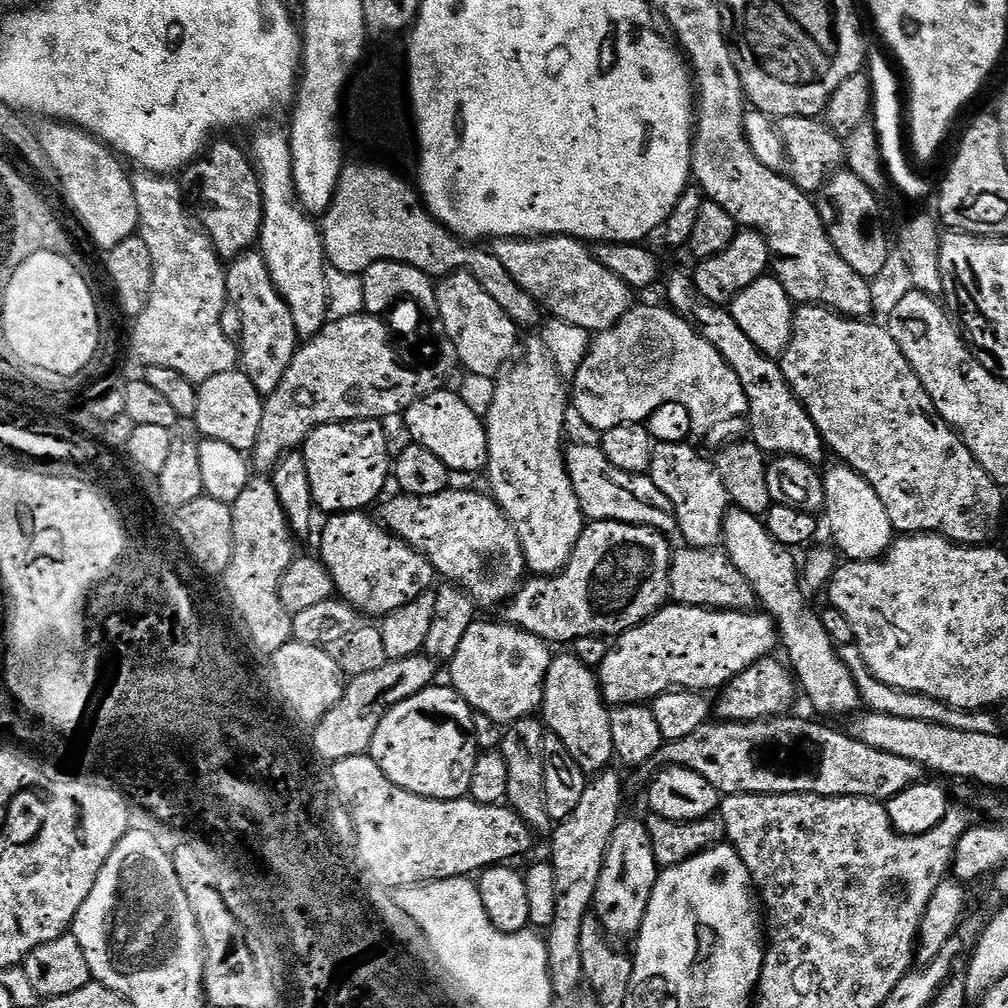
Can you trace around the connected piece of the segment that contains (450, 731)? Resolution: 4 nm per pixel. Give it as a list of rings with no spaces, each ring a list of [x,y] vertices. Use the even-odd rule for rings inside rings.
[[[440,687],[422,690],[391,708],[378,722],[378,730],[374,730],[370,754],[394,786],[431,800],[462,800],[468,796],[470,774],[474,774],[478,755],[468,733],[474,713],[455,688]]]

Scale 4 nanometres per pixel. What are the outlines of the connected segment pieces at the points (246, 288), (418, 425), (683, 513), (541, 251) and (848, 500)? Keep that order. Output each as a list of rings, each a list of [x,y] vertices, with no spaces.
[[[249,250],[237,256],[227,265],[228,304],[236,307],[240,319],[240,340],[238,336],[238,360],[242,370],[254,382],[261,396],[267,397],[282,382],[282,374],[290,366],[298,347],[298,337],[290,306],[280,297],[280,292],[270,278],[263,255]]]
[[[441,390],[430,394],[426,398],[422,398],[418,402],[414,402],[414,406],[410,406],[404,413],[403,423],[408,423],[408,432],[413,436],[411,438],[417,445],[424,447],[447,466],[453,473],[457,472],[476,472],[487,469],[488,466],[488,430],[485,421],[463,400],[460,396],[455,396],[449,390]]]
[[[685,442],[683,444],[656,444],[652,449],[652,464],[650,469],[650,475],[654,486],[658,486],[658,490],[662,490],[662,494],[666,494],[666,498],[670,498],[670,506],[674,510],[676,515],[676,526],[679,532],[679,535],[684,535],[683,543],[689,548],[716,548],[717,545],[721,543],[722,537],[724,535],[724,519],[728,513],[730,507],[730,501],[728,499],[728,491],[726,486],[722,482],[722,478],[718,474],[715,463],[711,459],[708,460],[704,456],[699,456],[694,449],[691,448],[691,443]]]
[[[572,236],[496,240],[490,250],[549,317],[582,326],[590,334],[607,332],[634,306],[632,287],[602,266],[587,243]]]
[[[840,462],[837,465],[837,468],[823,473],[823,515],[828,516],[826,528],[832,531],[831,543],[838,549],[839,555],[849,561],[878,560],[894,543],[890,514],[886,514],[886,506],[882,506],[882,498],[878,498],[870,482],[866,482],[847,464]]]

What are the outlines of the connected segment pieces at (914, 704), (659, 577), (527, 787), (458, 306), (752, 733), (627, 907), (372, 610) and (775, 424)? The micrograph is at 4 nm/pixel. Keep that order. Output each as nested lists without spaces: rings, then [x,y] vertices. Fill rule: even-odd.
[[[848,642],[845,648],[839,649],[842,662],[850,670],[856,685],[860,687],[860,699],[871,711],[882,714],[894,714],[894,718],[914,718],[915,720],[925,720],[934,722],[942,726],[950,726],[954,730],[970,730],[970,734],[990,734],[1001,735],[1002,728],[998,721],[992,717],[993,713],[988,710],[978,712],[967,712],[961,708],[951,708],[949,704],[944,704],[941,700],[935,700],[929,696],[923,696],[917,692],[903,692],[897,688],[886,686],[878,677],[866,666],[862,658],[860,649],[855,643]]]
[[[613,520],[591,521],[582,530],[572,556],[568,559],[568,565],[562,571],[555,576],[529,579],[520,585],[520,589],[506,605],[507,623],[553,645],[571,645],[587,636],[615,638],[637,628],[669,603],[668,579],[674,548],[673,545],[668,545],[668,540],[665,533],[637,524],[623,524]]]
[[[539,719],[516,720],[503,729],[504,737],[500,740],[498,751],[506,762],[506,804],[513,808],[533,833],[551,833],[554,821],[546,810],[546,792],[542,782],[542,746],[546,728]]]
[[[454,272],[436,284],[436,316],[444,327],[443,335],[454,342],[456,359],[461,369],[465,368],[476,376],[496,378],[517,355],[518,329],[515,322],[468,272]]]
[[[792,715],[773,716],[766,720],[730,720],[703,724],[698,726],[698,730],[694,730],[694,734],[690,734],[686,738],[678,738],[664,743],[658,750],[658,754],[654,754],[654,758],[650,758],[644,764],[639,765],[638,772],[648,776],[647,778],[652,778],[666,768],[685,768],[702,778],[706,778],[706,782],[710,782],[710,786],[714,786],[714,790],[718,790],[724,796],[781,796],[782,794],[801,792],[815,796],[861,796],[867,800],[881,802],[892,800],[898,794],[902,794],[902,790],[919,784],[925,779],[926,770],[922,766],[918,766],[918,762],[910,762],[908,758],[898,758],[898,754],[886,754],[886,750],[874,750],[874,746],[866,746],[862,742],[858,742],[847,731],[839,732],[836,728],[827,728],[824,724],[815,724],[812,720],[803,720],[800,716]]]
[[[621,819],[610,838],[610,846],[602,862],[602,874],[598,874],[598,886],[594,894],[594,915],[604,931],[613,938],[635,937],[646,918],[650,898],[654,894],[658,865],[654,858],[654,846],[647,823],[641,820]]]
[[[361,510],[359,512],[337,512],[329,515],[328,520],[324,524],[324,529],[320,532],[320,552],[318,552],[319,560],[324,563],[328,573],[332,575],[332,587],[338,593],[339,599],[347,604],[351,604],[353,608],[365,617],[376,616],[375,618],[383,618],[388,615],[389,612],[398,610],[398,606],[406,606],[406,602],[410,602],[414,598],[418,598],[423,592],[429,591],[433,587],[432,580],[434,581],[434,573],[432,571],[431,562],[425,558],[420,552],[416,552],[409,544],[405,544],[403,540],[399,540],[397,536],[392,535],[383,524],[377,522],[375,519],[372,520],[368,517],[367,511]]]
[[[687,271],[672,273],[666,284],[666,292],[669,300],[667,303],[672,310],[696,329],[697,334],[706,338],[706,342],[710,342],[710,346],[714,346],[714,350],[718,350],[718,354],[726,358],[734,374],[738,374],[738,382],[742,382],[742,390],[746,390],[748,399],[746,423],[752,427],[752,443],[773,457],[793,456],[802,458],[807,464],[823,465],[824,452],[826,453],[824,439],[820,436],[818,426],[814,426],[810,414],[801,406],[799,398],[786,382],[779,363],[771,356],[762,355],[758,346],[754,346],[754,342],[750,342],[750,338],[742,334],[742,329],[738,322],[734,322],[727,307],[702,299]]]

